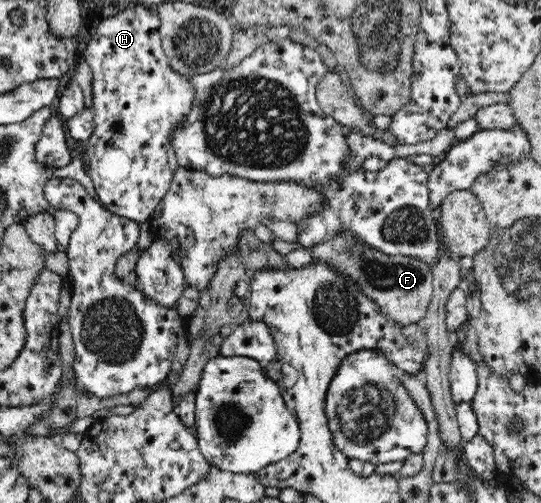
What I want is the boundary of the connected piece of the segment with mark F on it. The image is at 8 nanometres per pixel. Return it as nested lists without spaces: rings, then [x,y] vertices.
[[[351,234],[336,235],[312,246],[312,251],[316,261],[330,263],[338,271],[344,271],[381,308],[387,319],[399,325],[412,325],[421,321],[427,313],[434,294],[434,283],[431,263],[425,263],[424,259],[387,255],[367,247]]]

